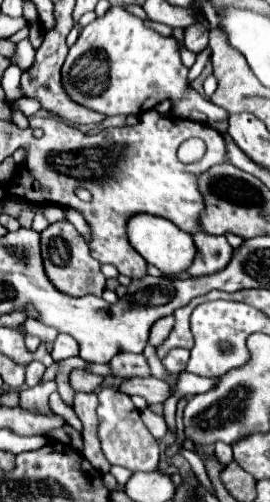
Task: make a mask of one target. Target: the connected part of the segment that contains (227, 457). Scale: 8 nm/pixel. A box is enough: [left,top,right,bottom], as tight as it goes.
[214,443,234,469]

